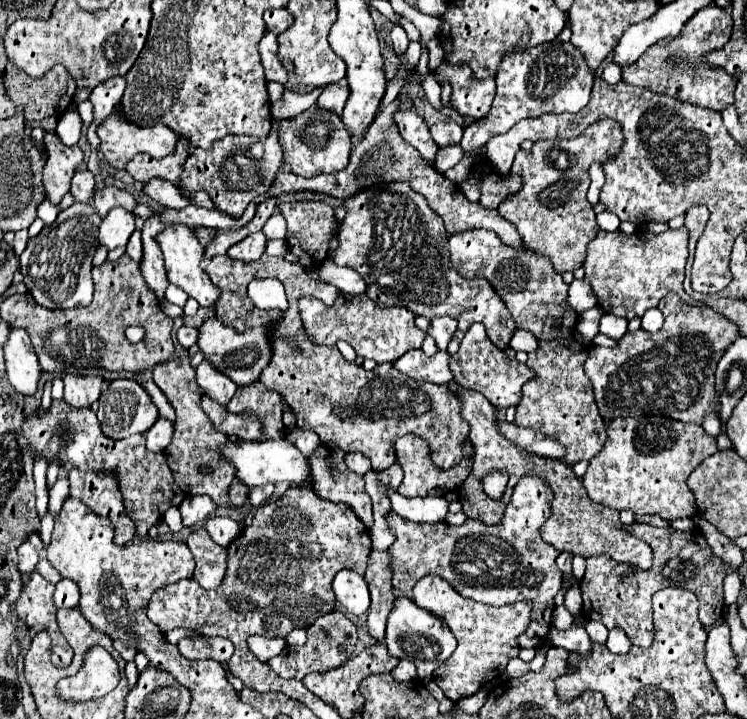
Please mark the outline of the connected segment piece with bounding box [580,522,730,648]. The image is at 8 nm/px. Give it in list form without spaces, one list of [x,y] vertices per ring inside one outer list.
[[[630,524],[626,532],[644,538],[654,552],[654,564],[648,572],[634,570],[626,564],[618,564],[606,554],[586,558],[586,574],[582,578],[582,612],[586,620],[598,620],[608,630],[622,628],[632,644],[648,648],[654,640],[654,624],[652,624],[652,596],[660,588],[676,586],[694,592],[700,600],[700,622],[704,628],[714,626],[724,614],[724,596],[722,596],[722,580],[726,578],[730,566],[718,558],[710,546],[706,544],[704,536],[694,530],[680,532],[672,528],[656,528],[650,524]]]

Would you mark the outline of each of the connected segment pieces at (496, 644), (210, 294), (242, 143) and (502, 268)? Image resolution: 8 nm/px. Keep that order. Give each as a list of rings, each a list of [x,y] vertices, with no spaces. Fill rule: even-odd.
[[[440,576],[420,578],[412,592],[414,592],[412,600],[420,608],[424,608],[424,610],[428,610],[428,612],[432,612],[440,618],[446,618],[448,628],[452,630],[454,638],[458,640],[458,648],[454,650],[454,654],[446,662],[442,662],[432,674],[434,682],[442,688],[446,698],[450,698],[452,702],[456,702],[460,698],[466,698],[466,696],[472,696],[486,682],[504,674],[508,660],[518,656],[518,652],[520,652],[518,636],[530,624],[532,604],[528,600],[516,602],[512,606],[510,604],[500,606],[500,608],[486,606],[486,604],[474,602],[470,598],[462,598]]]
[[[174,224],[172,228],[166,228],[166,230],[158,232],[154,240],[158,242],[158,246],[162,250],[164,266],[166,266],[166,276],[168,276],[170,284],[180,286],[200,306],[214,306],[216,300],[218,300],[218,288],[210,282],[210,278],[200,268],[200,260],[204,256],[204,248],[202,248],[200,240],[196,238],[194,230],[188,228],[188,226],[182,226],[182,224]]]
[[[274,128],[270,136],[230,136],[222,138],[222,142],[214,142],[214,150],[196,150],[184,162],[184,174],[180,174],[180,194],[184,198],[192,198],[194,192],[204,190],[210,194],[216,210],[228,214],[230,218],[238,218],[244,214],[248,202],[258,194],[264,194],[274,182],[276,170],[282,166],[282,148],[276,140]]]
[[[468,230],[458,232],[448,238],[450,260],[458,274],[466,280],[484,278],[498,290],[508,312],[514,318],[516,328],[532,332],[538,340],[570,338],[574,336],[574,326],[578,314],[568,306],[568,284],[554,270],[548,256],[520,248],[514,250],[500,242],[500,238],[490,230]]]

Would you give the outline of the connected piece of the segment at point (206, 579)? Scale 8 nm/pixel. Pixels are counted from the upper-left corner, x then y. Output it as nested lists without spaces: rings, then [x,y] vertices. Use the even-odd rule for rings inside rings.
[[[196,526],[186,542],[194,554],[194,560],[196,560],[194,580],[202,588],[218,588],[226,574],[226,564],[228,564],[226,548],[218,546],[208,536],[204,526]]]

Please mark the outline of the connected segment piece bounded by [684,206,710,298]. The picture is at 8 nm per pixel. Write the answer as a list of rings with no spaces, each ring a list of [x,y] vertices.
[[[692,206],[688,212],[686,212],[686,228],[689,232],[689,241],[688,241],[688,250],[689,255],[687,263],[685,266],[685,280],[684,280],[684,290],[690,298],[694,296],[692,288],[690,288],[690,279],[691,279],[691,269],[694,262],[694,256],[696,251],[696,245],[698,238],[702,236],[704,232],[704,226],[710,217],[710,212],[706,206]]]

